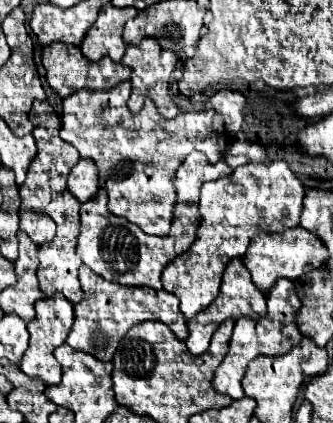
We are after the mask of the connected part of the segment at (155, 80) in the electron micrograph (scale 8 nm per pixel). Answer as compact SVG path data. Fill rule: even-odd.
M145 39L137 45L127 45L127 53L121 59L121 63L133 69L133 75L131 75L133 91L139 91L145 97L157 99L159 109L167 105L165 117L175 117L175 113L181 111L175 103L171 103L171 93L169 93L169 77L177 63L177 55L173 51L161 49L153 39Z

